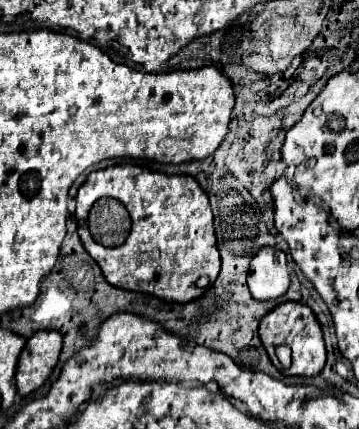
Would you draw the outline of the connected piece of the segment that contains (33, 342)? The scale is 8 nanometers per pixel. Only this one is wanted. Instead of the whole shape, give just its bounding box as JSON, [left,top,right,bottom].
[16,331,62,397]

